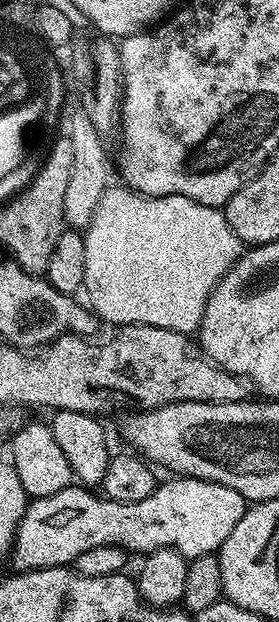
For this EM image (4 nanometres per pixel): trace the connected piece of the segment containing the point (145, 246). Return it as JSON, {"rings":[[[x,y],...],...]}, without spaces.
{"rings":[[[111,185],[106,188],[104,197],[100,197],[100,205],[96,205],[96,213],[92,213],[92,221],[85,227],[84,234],[84,295],[87,295],[88,306],[99,320],[106,319],[113,325],[125,325],[128,323],[139,323],[140,325],[156,325],[160,329],[172,329],[182,334],[193,334],[201,326],[203,313],[206,309],[207,299],[212,289],[222,279],[224,273],[231,268],[232,264],[242,255],[244,244],[234,234],[231,226],[226,221],[225,214],[215,207],[200,205],[188,197],[179,195],[165,195],[164,197],[152,197],[151,195],[140,195],[130,190],[125,185]]]}

